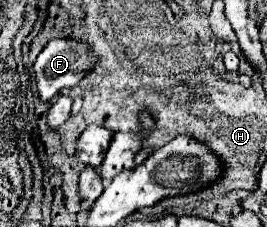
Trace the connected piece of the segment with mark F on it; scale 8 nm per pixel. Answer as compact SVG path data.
M70 38L50 40L50 42L46 44L46 48L38 54L38 60L36 60L36 64L34 64L40 98L42 98L44 102L48 102L48 100L52 100L62 88L76 86L84 76L88 76L88 74L96 68L96 62L98 62L98 60L100 60L100 56L94 56L94 54L92 54L92 48L90 48L86 42L70 40Z

